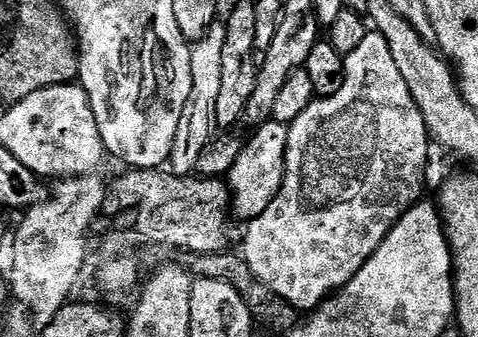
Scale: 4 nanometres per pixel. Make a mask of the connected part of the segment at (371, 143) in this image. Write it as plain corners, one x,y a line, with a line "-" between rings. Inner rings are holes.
366,33
362,43
349,54
344,55
344,59
345,79
339,92
335,92
330,98
317,98
289,126
289,139
285,145
285,175
279,192
258,218
248,219
246,226
249,227
245,230
245,243
239,247
246,264
251,268
251,272
255,272
257,279
289,302
298,312
316,311
329,295
337,293
357,275
359,268
363,268
365,261
375,253
382,240
389,235
393,224
401,219
405,211
417,205
422,197
421,185
425,182
425,165
429,162
429,146
431,147
429,133
411,92
407,92
407,83
403,81
403,76
399,76
399,67
391,57
391,48
384,34

